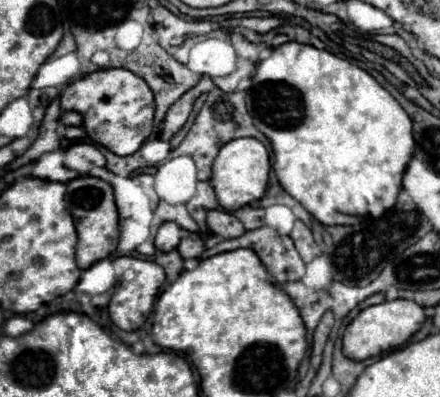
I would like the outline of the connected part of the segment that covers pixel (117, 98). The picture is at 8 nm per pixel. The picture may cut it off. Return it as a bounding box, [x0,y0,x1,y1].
[60,68,154,156]

